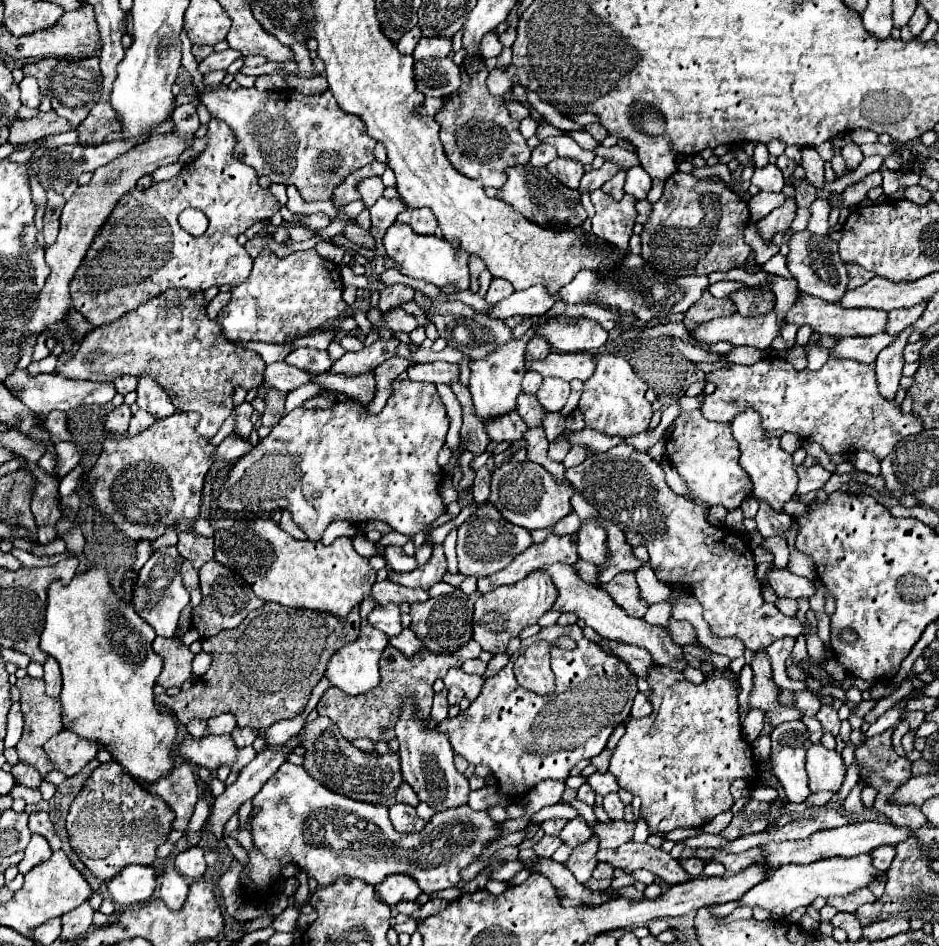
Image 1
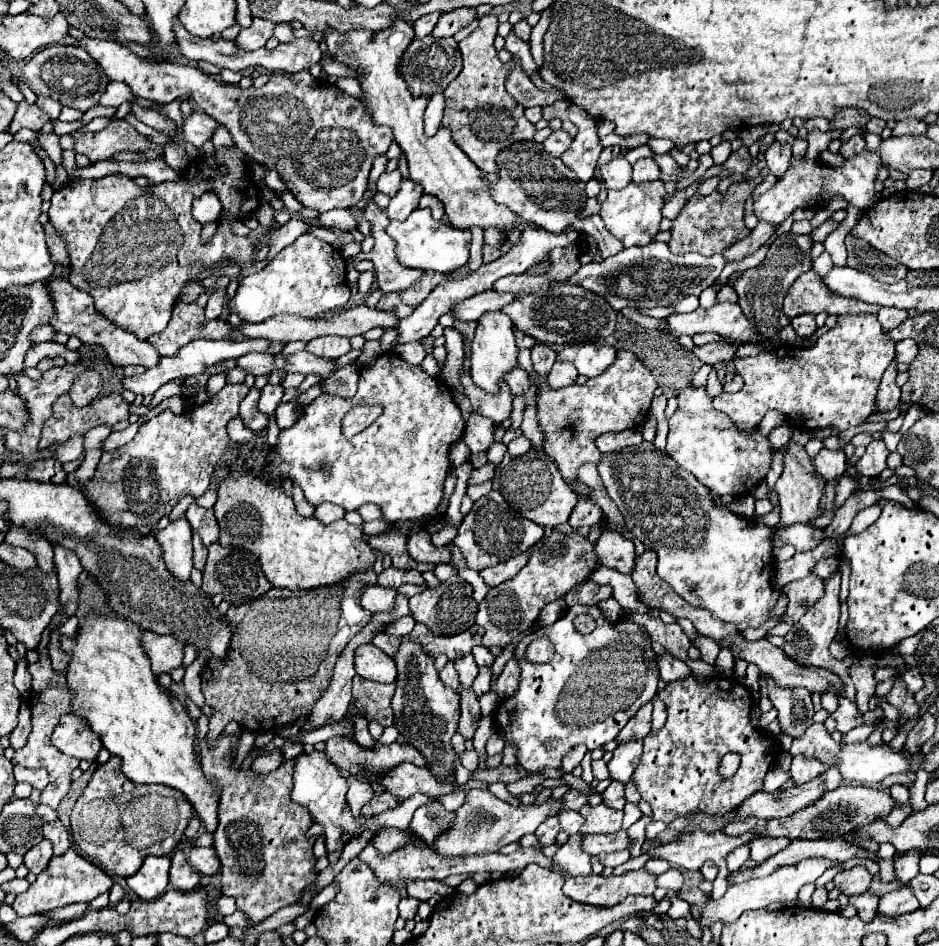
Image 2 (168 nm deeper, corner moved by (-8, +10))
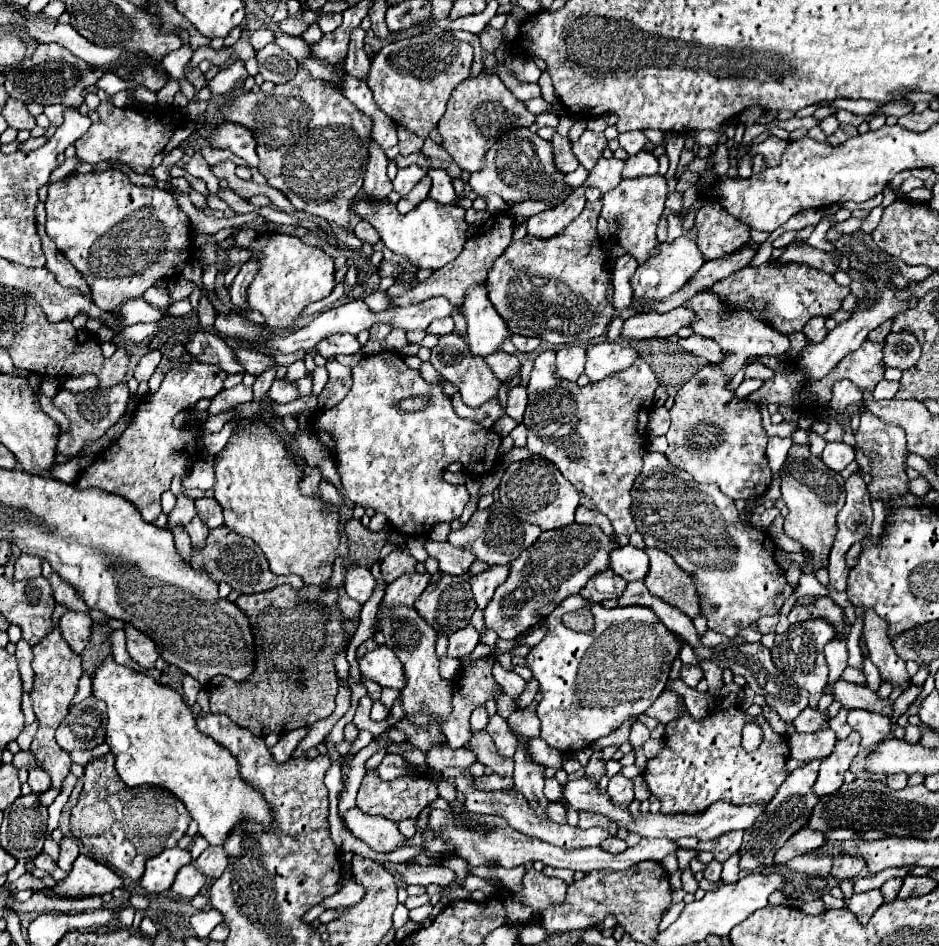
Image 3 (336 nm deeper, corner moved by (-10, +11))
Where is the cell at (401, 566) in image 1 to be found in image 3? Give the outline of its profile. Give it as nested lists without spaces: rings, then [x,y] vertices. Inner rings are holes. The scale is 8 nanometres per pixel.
[[[428,538],[424,548],[432,558],[438,560],[438,570],[450,576],[466,576],[472,562],[476,560],[470,550],[456,548],[450,542],[434,542]]]

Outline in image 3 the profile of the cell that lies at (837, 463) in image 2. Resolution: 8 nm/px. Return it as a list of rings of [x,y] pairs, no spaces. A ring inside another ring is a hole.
[[[828,442],[820,458],[834,472],[842,472],[854,460],[854,448],[844,442]]]

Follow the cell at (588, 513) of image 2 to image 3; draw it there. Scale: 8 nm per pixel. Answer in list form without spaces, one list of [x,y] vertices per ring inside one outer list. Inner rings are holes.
[[[578,506],[578,510],[576,510],[576,522],[578,524],[594,524],[594,526],[600,526],[604,532],[614,532],[604,514],[588,510],[588,508],[582,508],[582,506]]]

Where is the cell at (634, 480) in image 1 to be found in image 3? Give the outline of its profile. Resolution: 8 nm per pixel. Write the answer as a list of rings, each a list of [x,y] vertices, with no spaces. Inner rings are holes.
[[[664,454],[644,456],[642,476],[632,488],[632,512],[646,546],[664,550],[694,578],[710,630],[734,638],[758,618],[778,614],[792,594],[774,560],[774,540],[768,532],[742,524],[734,502],[722,496],[716,484],[698,484],[688,472],[674,468]]]

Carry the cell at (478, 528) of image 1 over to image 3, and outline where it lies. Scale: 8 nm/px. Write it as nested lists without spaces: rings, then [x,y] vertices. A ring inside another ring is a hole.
[[[494,502],[490,508],[486,508],[482,512],[480,510],[474,512],[474,516],[470,518],[470,522],[464,528],[450,532],[448,542],[454,546],[460,546],[460,548],[468,548],[470,552],[474,552],[474,556],[478,560],[484,560],[486,564],[492,566],[492,564],[510,564],[510,560],[514,560],[522,550],[532,546],[540,534],[542,534],[542,530],[538,526],[518,520],[510,512],[510,508],[504,508],[500,502]]]

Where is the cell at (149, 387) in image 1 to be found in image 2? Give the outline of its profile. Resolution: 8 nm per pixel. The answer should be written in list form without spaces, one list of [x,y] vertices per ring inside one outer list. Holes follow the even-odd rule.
[[[66,279],[52,281],[52,301],[56,305],[56,315],[50,321],[50,325],[58,333],[74,335],[82,343],[102,345],[104,351],[110,355],[110,359],[118,365],[144,365],[146,369],[152,369],[160,363],[160,353],[148,341],[140,341],[136,337],[132,337],[132,333],[124,333],[124,331],[116,329],[116,325],[112,325],[106,317],[100,317],[100,313],[96,313],[94,305],[92,305],[92,297],[88,297],[88,293],[70,285]]]

